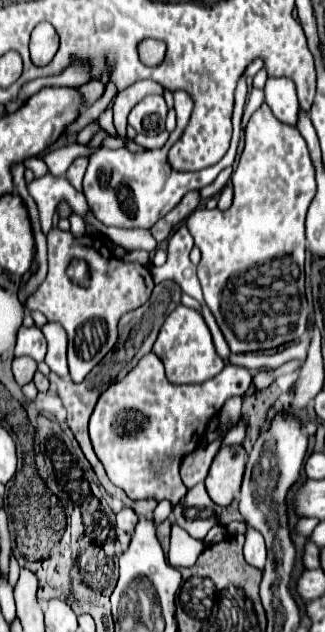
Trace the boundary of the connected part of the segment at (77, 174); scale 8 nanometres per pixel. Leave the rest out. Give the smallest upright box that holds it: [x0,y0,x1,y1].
[65,156,89,192]

